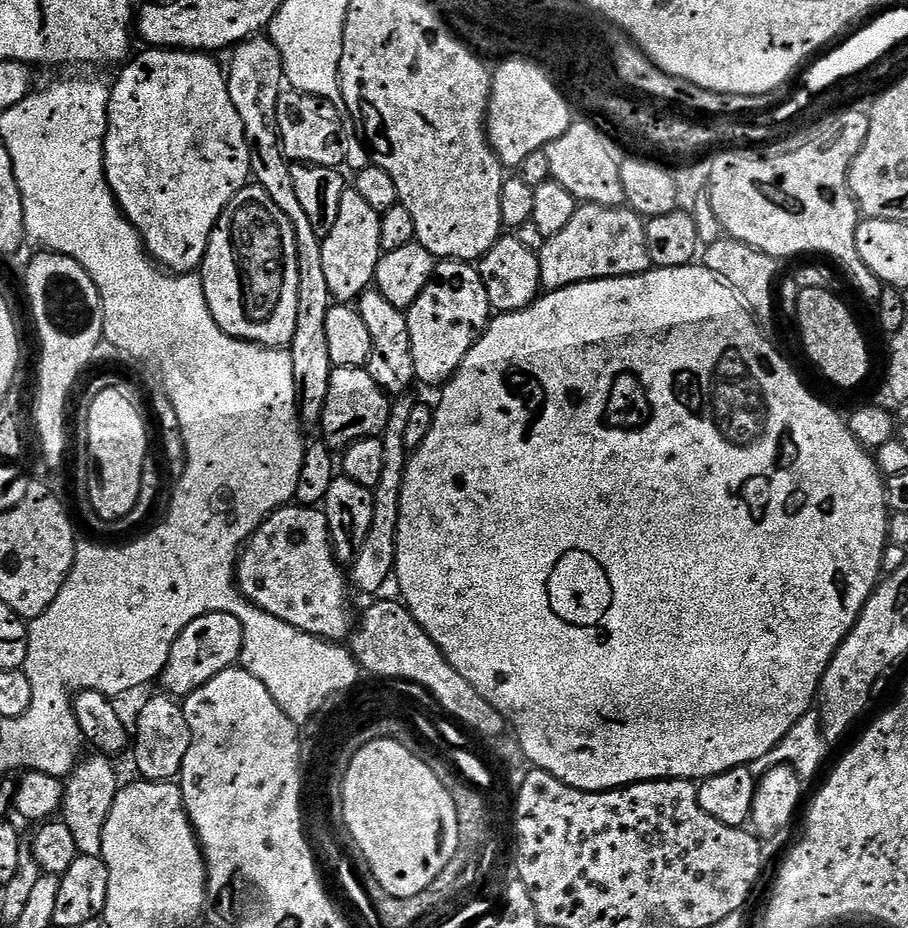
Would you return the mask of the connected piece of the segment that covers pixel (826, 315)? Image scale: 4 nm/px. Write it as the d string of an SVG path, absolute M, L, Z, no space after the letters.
M802 289L796 295L796 320L800 323L800 340L808 356L820 367L820 372L832 384L840 388L856 388L868 376L868 344L852 317L852 312L836 297L835 291L826 289Z

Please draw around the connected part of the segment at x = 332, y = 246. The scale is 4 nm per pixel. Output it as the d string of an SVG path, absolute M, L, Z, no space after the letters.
M355 186L345 187L334 230L330 230L330 234L326 234L326 238L320 242L322 270L326 273L326 283L330 286L333 301L359 301L360 295L373 287L382 255L378 238L379 225L380 213L364 201Z

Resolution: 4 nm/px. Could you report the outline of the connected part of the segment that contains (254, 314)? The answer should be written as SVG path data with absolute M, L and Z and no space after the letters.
M249 186L234 194L230 206L226 206L214 226L198 275L204 282L206 306L210 306L214 322L226 334L267 348L287 349L292 343L294 322L298 322L298 246L290 218L278 210L266 190Z

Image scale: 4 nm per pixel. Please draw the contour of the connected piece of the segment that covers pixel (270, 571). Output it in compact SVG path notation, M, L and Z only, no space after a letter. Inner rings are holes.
M285 506L272 513L244 545L236 565L236 583L247 600L257 608L266 610L274 618L306 634L319 636L322 640L344 642L354 631L354 616L352 620L352 608L348 605L350 584L345 569L343 572L340 568L343 567L332 548L328 519L324 511L316 506Z

